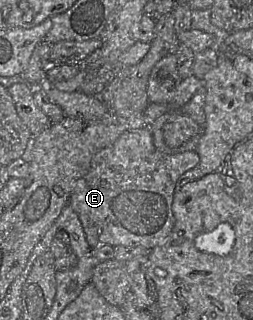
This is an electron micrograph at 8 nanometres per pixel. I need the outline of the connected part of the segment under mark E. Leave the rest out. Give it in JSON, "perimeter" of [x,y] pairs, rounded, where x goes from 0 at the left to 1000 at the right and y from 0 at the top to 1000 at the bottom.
{"perimeter":[[[589,397],[518,406],[482,419],[439,456],[387,472],[364,494],[348,541],[316,556],[289,588],[273,641],[308,672],[352,769],[403,766],[565,772],[597,781],[640,763],[688,706],[680,631],[704,563],[787,509],[775,472],[656,481],[628,472],[605,444]]]}

